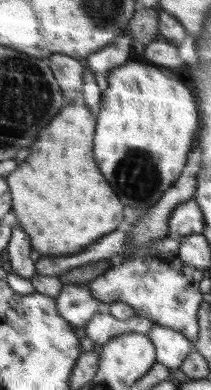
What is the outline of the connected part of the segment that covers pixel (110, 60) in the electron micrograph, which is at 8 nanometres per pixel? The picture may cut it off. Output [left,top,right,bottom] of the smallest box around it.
[84,34,133,75]

